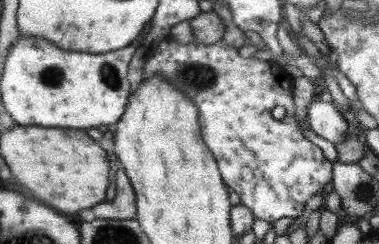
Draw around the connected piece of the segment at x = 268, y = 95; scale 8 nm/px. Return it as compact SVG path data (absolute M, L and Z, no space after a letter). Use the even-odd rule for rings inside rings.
M170 36L148 50L143 65L143 80L148 80L156 73L162 75L172 88L180 90L196 106L200 116L198 124L202 130L201 138L216 160L223 181L240 196L240 204L249 208L256 219L274 223L279 218L299 217L306 201L322 194L324 186L332 180L332 163L324 157L316 144L304 137L303 130L296 121L294 78L274 60L244 58L237 48L224 40L209 45L196 42L181 44ZM276 106L286 109L283 120L273 118L272 109Z

